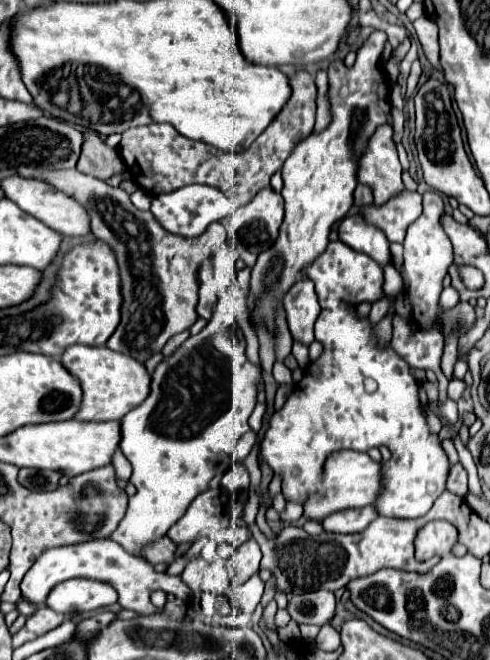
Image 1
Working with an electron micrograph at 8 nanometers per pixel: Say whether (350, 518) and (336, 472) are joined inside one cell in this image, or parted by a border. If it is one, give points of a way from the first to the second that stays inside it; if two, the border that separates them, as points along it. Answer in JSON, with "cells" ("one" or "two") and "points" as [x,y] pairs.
{"cells":"two","points":[[321,522],[321,519],[324,519],[325,517],[331,515],[331,513],[336,513],[337,511],[373,505]]}

